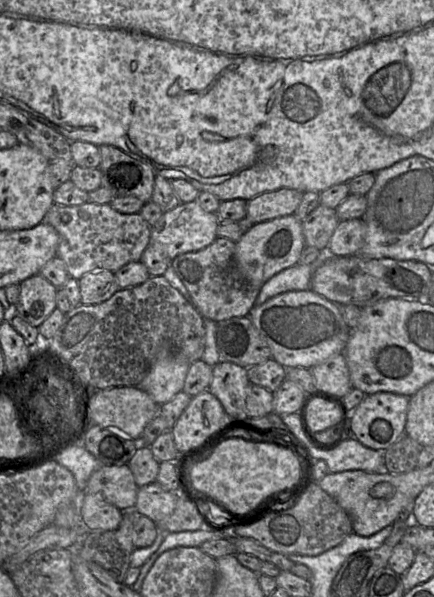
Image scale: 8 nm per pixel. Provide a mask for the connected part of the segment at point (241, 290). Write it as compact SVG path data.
M217 237L209 246L177 255L171 261L171 266L192 298L192 305L201 315L215 322L249 316L260 292L261 287L248 283L240 274L235 250L234 241Z

